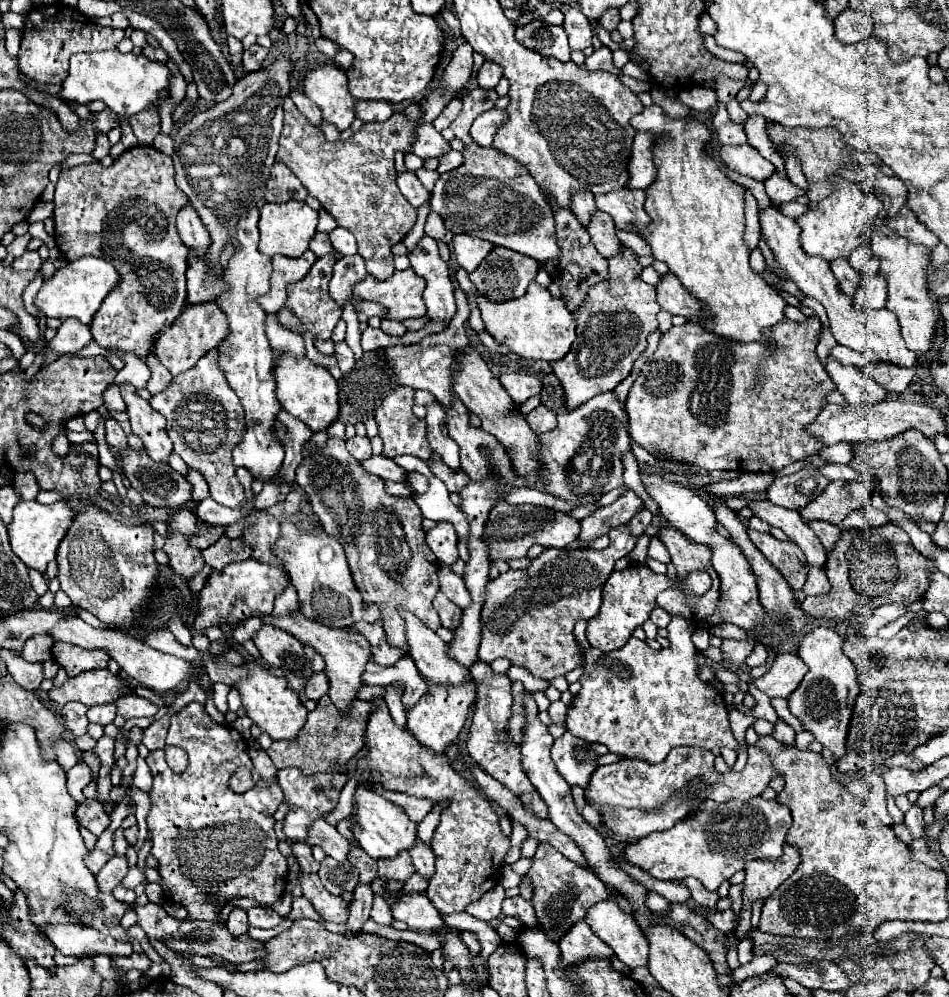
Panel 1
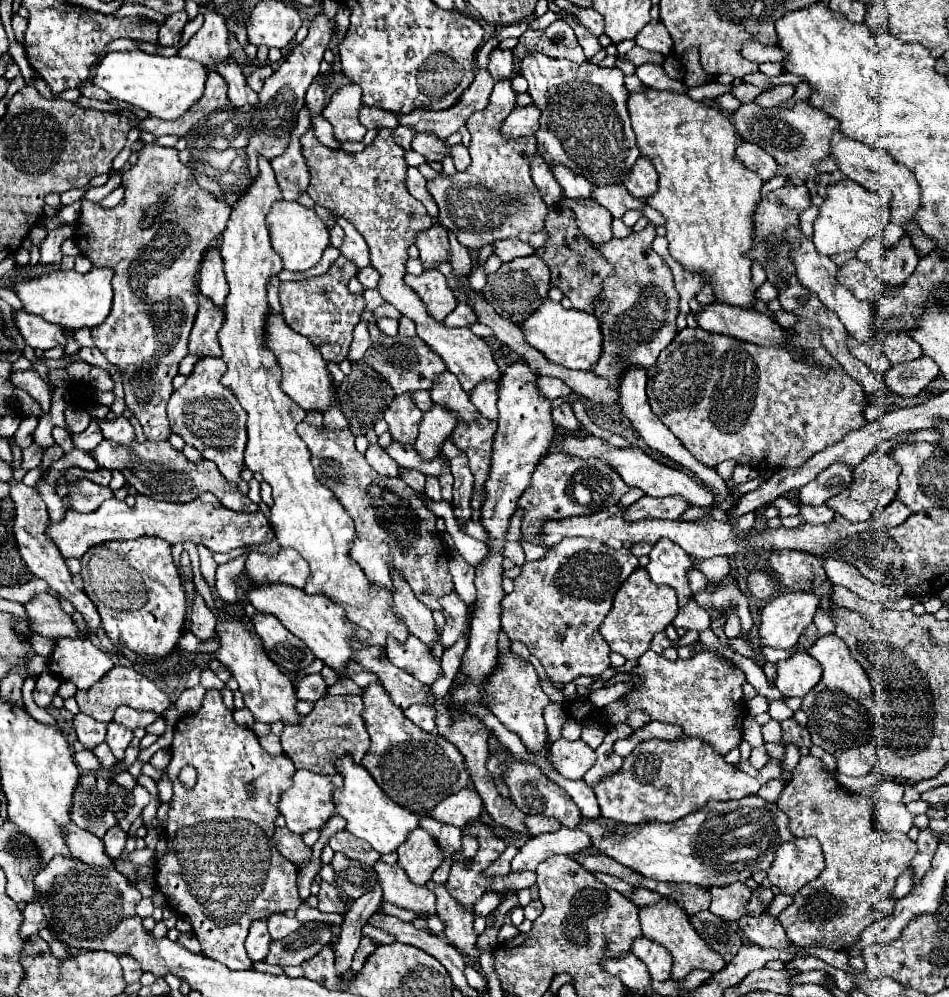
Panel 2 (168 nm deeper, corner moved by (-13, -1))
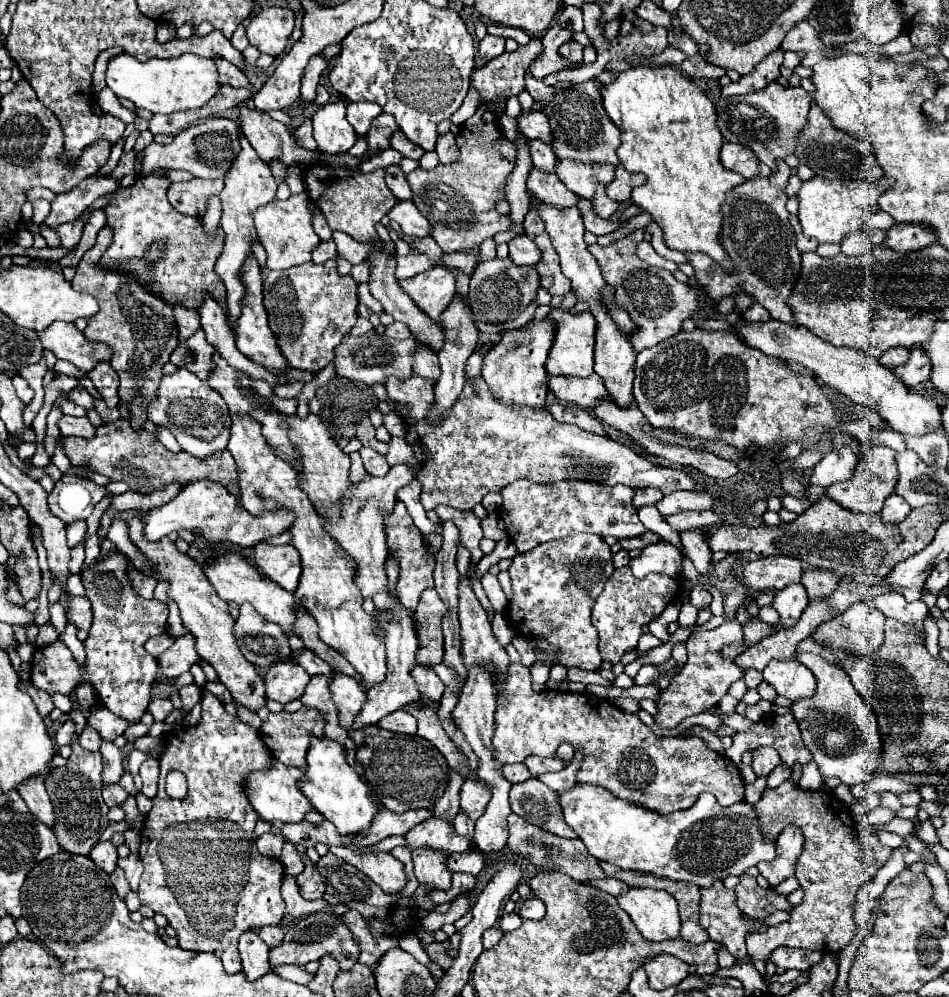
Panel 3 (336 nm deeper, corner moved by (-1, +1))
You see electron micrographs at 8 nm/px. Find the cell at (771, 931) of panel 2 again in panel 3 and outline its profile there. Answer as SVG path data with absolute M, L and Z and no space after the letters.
M778 948L778 950L772 952L770 960L776 962L776 966L778 968L784 968L784 970L800 970L800 972L806 972L806 970L810 970L814 964L818 964L822 960L822 954L818 954L816 950Z

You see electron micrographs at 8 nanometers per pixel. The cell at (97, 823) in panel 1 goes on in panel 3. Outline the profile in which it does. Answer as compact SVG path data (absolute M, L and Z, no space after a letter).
M98 842L94 848L92 848L92 854L90 854L92 862L102 868L104 872L112 874L114 868L116 868L116 862L118 862L118 854L116 854L116 846L112 842Z

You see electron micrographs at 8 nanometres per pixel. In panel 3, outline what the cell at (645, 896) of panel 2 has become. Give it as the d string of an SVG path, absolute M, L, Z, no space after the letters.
M604 878L604 880L598 880L598 882L584 882L584 884L600 888L604 892L612 894L612 896L620 896L620 894L624 894L628 890L628 886L622 880L618 880L618 878Z

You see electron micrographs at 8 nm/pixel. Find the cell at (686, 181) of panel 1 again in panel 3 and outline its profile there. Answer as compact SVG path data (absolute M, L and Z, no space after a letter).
M636 64L626 72L618 72L614 82L602 86L600 94L606 114L614 124L620 124L622 130L622 144L618 148L620 164L626 170L640 170L648 178L644 186L638 186L632 192L634 204L654 216L656 224L664 232L664 242L668 248L680 252L704 252L720 266L730 270L732 266L728 254L718 240L722 226L720 208L726 200L726 192L742 184L744 178L736 172L728 172L720 164L718 154L722 148L722 134L716 126L716 110L712 100L698 84L688 80L672 64Z

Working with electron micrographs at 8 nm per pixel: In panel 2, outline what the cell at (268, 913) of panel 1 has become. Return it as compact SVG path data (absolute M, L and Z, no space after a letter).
M280 914L268 918L266 922L268 922L268 930L270 930L272 940L280 940L282 936L288 936L290 932L296 932L302 926L296 918L288 918L288 916L280 916Z

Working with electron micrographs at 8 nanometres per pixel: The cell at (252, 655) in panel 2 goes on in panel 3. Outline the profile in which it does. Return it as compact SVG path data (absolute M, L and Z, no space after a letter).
M132 518L132 522L128 524L128 530L130 530L132 544L150 560L154 578L170 584L168 598L178 604L180 618L182 618L186 630L194 636L196 652L200 654L200 658L206 660L208 664L212 664L212 668L218 674L218 680L230 690L234 702L238 702L250 710L258 710L260 706L264 706L266 704L264 680L256 674L256 668L238 650L234 634L232 634L234 618L230 616L228 604L222 598L218 598L216 590L206 580L200 564L194 558L190 558L188 554L180 554L168 536L158 542L146 542L146 538L142 538L142 520L140 518Z

